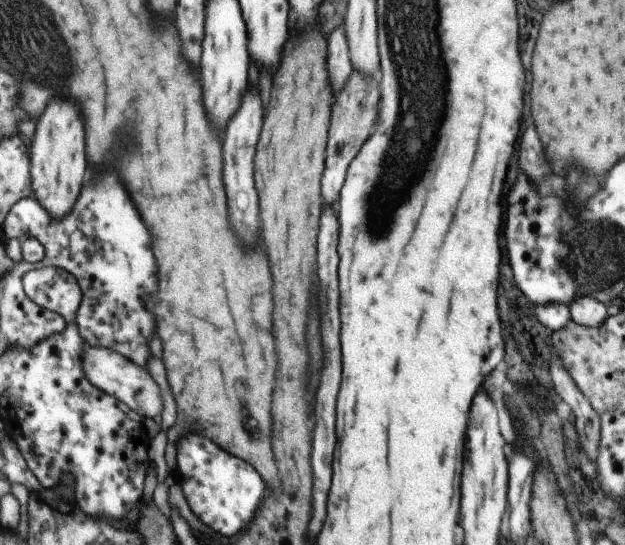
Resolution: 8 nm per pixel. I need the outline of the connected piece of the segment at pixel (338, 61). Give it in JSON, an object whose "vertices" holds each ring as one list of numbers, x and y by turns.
{"vertices":[[336,29,328,39,328,77,332,89,338,93,344,89,344,83,348,81,348,75,352,73,350,57,348,57,347,39,344,37,344,29]]}

